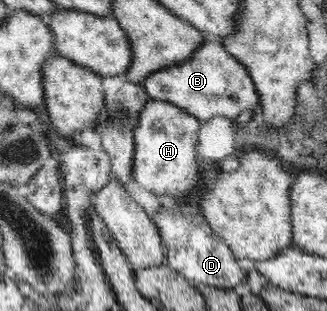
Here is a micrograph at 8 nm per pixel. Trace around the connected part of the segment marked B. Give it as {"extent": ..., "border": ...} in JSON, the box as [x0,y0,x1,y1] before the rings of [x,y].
{"extent":[142,33,260,126],"border":[[[203,33],[203,38],[202,47],[196,49],[190,59],[148,75],[142,81],[142,86],[151,99],[173,103],[201,122],[222,115],[231,119],[234,126],[238,125],[236,121],[242,111],[249,111],[252,115],[260,111],[260,96],[256,92],[256,84],[246,66],[224,48],[218,36]]]}

